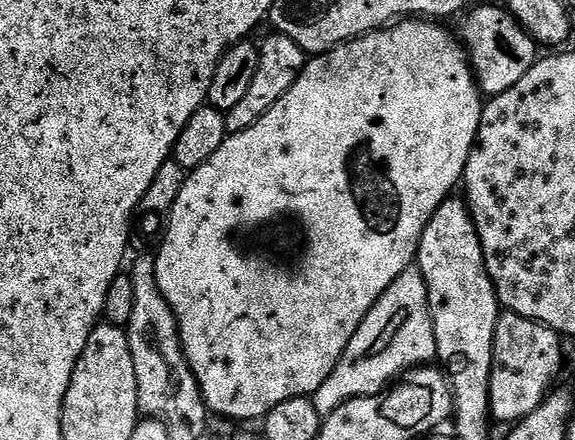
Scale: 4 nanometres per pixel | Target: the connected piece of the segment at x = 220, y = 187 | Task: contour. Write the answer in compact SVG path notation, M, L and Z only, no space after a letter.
M401 19L384 29L377 29L374 33L365 33L354 41L337 45L327 53L310 56L306 60L299 79L295 79L291 91L287 91L287 95L283 95L283 99L279 99L279 103L275 103L275 107L271 107L271 111L267 111L267 115L263 115L263 119L259 119L259 123L255 123L255 127L247 127L247 131L242 133L230 133L225 138L223 147L219 147L219 151L215 151L215 155L211 155L211 159L207 159L207 163L203 163L203 167L192 170L186 176L183 191L179 191L179 199L175 199L175 207L169 213L169 223L163 234L163 240L160 242L160 244L162 243L161 250L157 249L155 253L158 287L162 295L172 305L174 315L177 316L186 359L201 385L202 395L205 397L205 404L208 405L210 414L218 413L219 416L230 417L233 421L253 421L256 417L257 420L263 419L272 409L279 407L279 403L287 403L287 399L312 397L313 394L317 393L319 387L323 387L327 375L331 375L331 371L335 371L347 343L351 343L355 331L361 326L363 319L371 311L371 307L375 307L375 303L383 295L383 291L387 291L387 287L391 287L391 283L395 283L395 279L399 279L399 275L404 269L410 268L414 264L421 236L431 219L431 215L435 215L439 206L456 190L453 188L456 185L458 188L462 184L469 156L477 141L483 108L483 94L477 85L476 77L473 76L473 66L469 63L462 42L454 34L453 38L441 25L444 24L433 19Z

